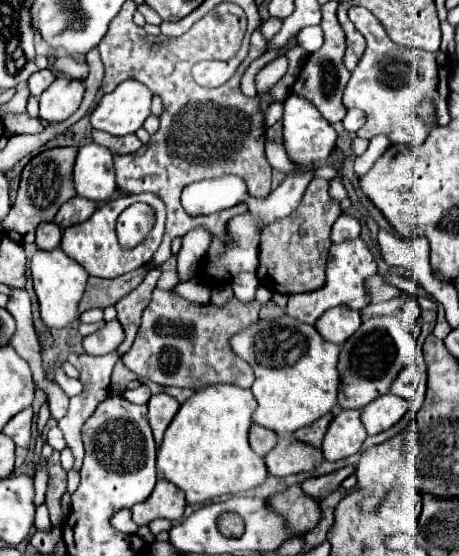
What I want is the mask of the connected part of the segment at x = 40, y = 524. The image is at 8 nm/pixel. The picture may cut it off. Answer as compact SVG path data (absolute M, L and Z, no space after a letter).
M46 505L38 506L36 508L35 528L40 531L50 531L52 527Z

